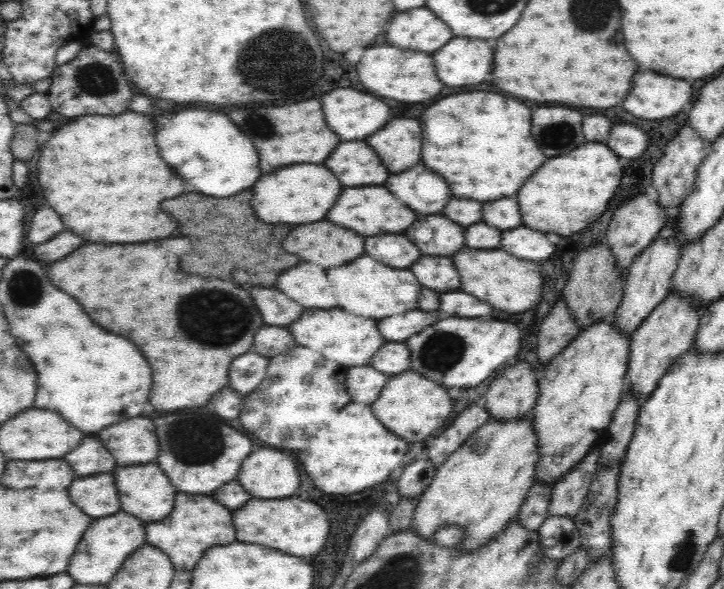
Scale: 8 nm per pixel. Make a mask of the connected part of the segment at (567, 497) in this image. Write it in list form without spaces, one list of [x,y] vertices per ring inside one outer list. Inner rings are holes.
[[[601,442],[596,444],[580,463],[576,464],[570,472],[562,475],[561,479],[554,484],[548,516],[574,519],[578,514],[599,469],[600,446]]]

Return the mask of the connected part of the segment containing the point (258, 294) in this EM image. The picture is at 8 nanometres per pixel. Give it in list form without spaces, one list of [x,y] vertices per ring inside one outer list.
[[[254,288],[250,292],[254,306],[258,308],[262,316],[262,324],[266,326],[280,326],[286,328],[300,316],[302,308],[288,300],[282,292],[278,290],[266,290],[266,288]]]

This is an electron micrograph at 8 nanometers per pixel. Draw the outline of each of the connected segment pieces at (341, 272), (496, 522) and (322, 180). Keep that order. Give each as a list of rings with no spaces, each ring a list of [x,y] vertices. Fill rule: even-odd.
[[[366,254],[358,256],[358,260],[352,260],[350,264],[344,264],[340,268],[328,268],[326,276],[330,276],[330,284],[334,284],[338,306],[346,308],[346,312],[350,314],[366,316],[368,319],[382,320],[386,316],[412,310],[416,308],[416,300],[420,294],[420,284],[410,270],[388,268]]]
[[[531,413],[525,418],[510,419],[508,422],[495,422],[490,418],[471,432],[464,442],[440,466],[437,466],[432,483],[420,496],[411,530],[414,530],[415,534],[421,538],[432,541],[431,534],[438,526],[460,525],[466,531],[466,542],[460,547],[460,551],[472,551],[466,548],[488,544],[492,538],[496,538],[510,520],[519,516],[530,488],[536,483],[535,462],[538,461],[539,452],[534,428],[531,426],[531,418]]]
[[[292,164],[286,168],[278,168],[270,174],[264,174],[258,178],[258,184],[254,184],[254,212],[258,220],[266,224],[306,224],[322,220],[326,210],[334,204],[338,192],[342,186],[338,180],[324,168],[316,164]]]

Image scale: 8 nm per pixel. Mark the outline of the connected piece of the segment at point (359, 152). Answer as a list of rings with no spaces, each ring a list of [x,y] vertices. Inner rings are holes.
[[[340,142],[338,148],[330,152],[326,168],[342,180],[342,186],[384,184],[388,178],[388,172],[376,158],[374,150],[364,142]]]

